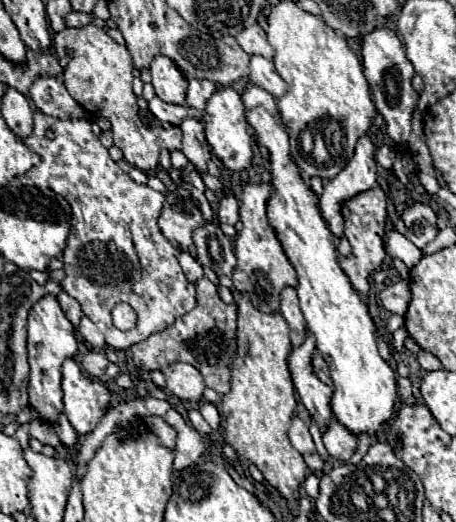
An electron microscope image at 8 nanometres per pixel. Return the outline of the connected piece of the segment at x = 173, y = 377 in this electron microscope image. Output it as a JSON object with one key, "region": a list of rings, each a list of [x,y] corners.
{"region":[[[172,363],[172,365],[168,365],[164,375],[166,375],[168,391],[172,391],[178,399],[184,399],[184,401],[202,399],[206,385],[196,367],[186,365],[186,363]]]}

